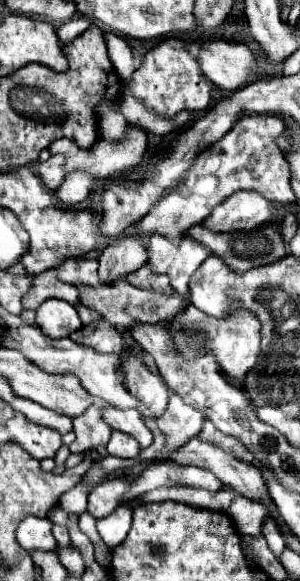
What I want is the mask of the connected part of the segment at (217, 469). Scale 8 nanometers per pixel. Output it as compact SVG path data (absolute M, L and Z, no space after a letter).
M197 437L193 441L189 441L189 445L183 445L175 455L173 455L173 461L179 463L179 465L193 465L193 467L201 467L201 469L207 469L211 471L225 487L231 487L235 489L239 495L251 499L251 501L257 501L261 503L267 513L271 515L271 497L269 497L269 491L267 491L267 485L265 485L265 479L261 475L261 469L255 467L255 465L247 465L239 459L235 459L233 455L227 455L223 449L211 445L211 443L203 443L199 441Z

